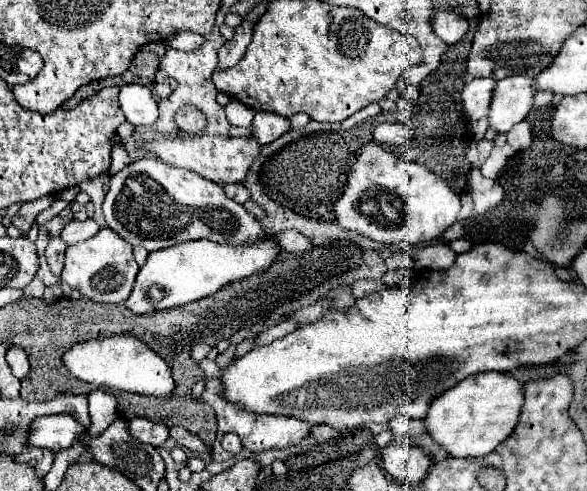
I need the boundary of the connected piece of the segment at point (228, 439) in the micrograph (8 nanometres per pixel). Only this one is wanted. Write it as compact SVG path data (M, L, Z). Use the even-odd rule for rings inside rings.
M225 434L223 436L223 440L221 440L221 446L227 450L227 452L231 452L231 454L239 454L241 452L241 438L237 436L237 434Z

